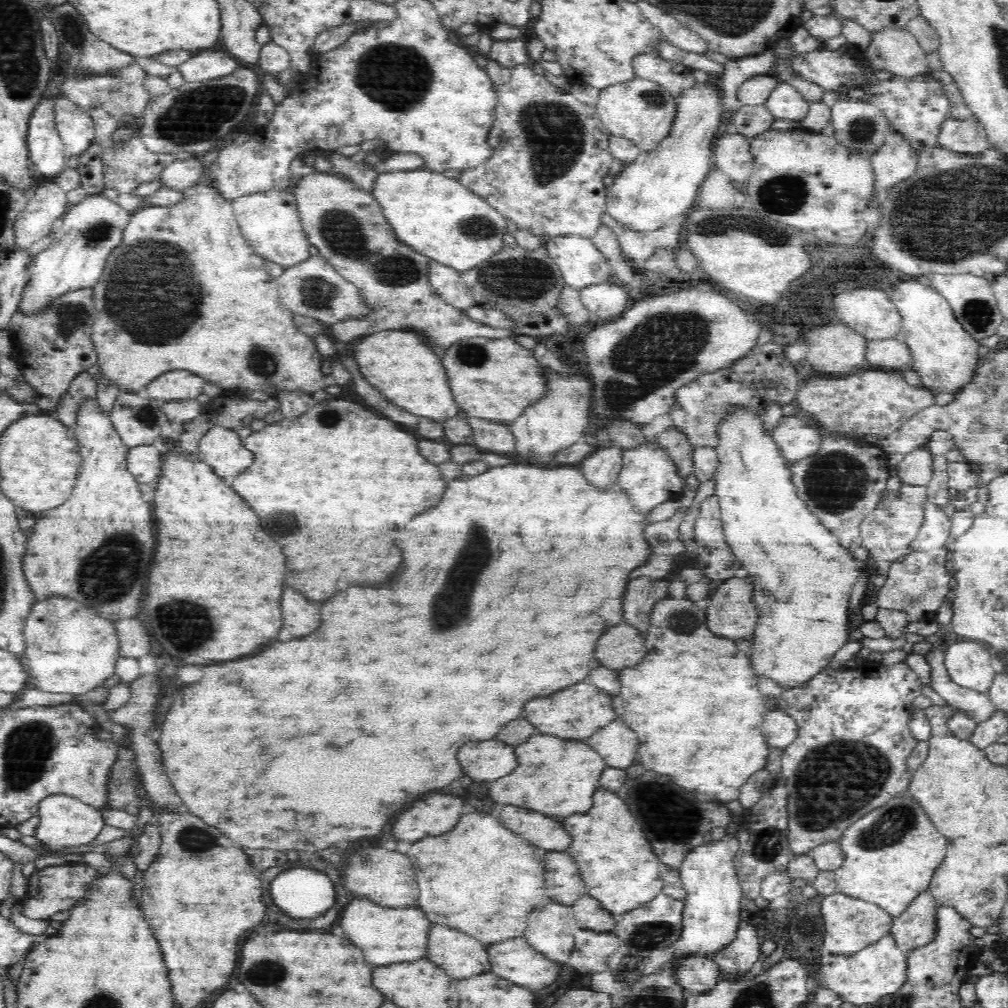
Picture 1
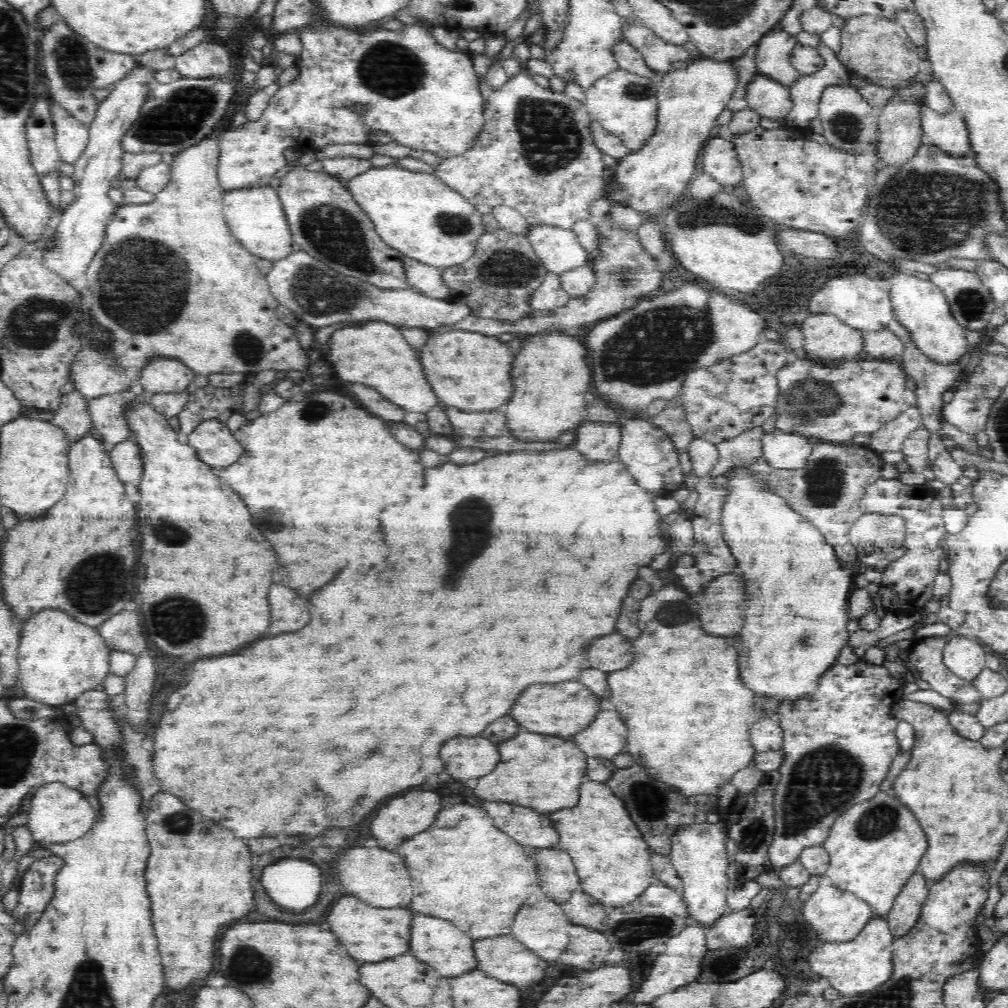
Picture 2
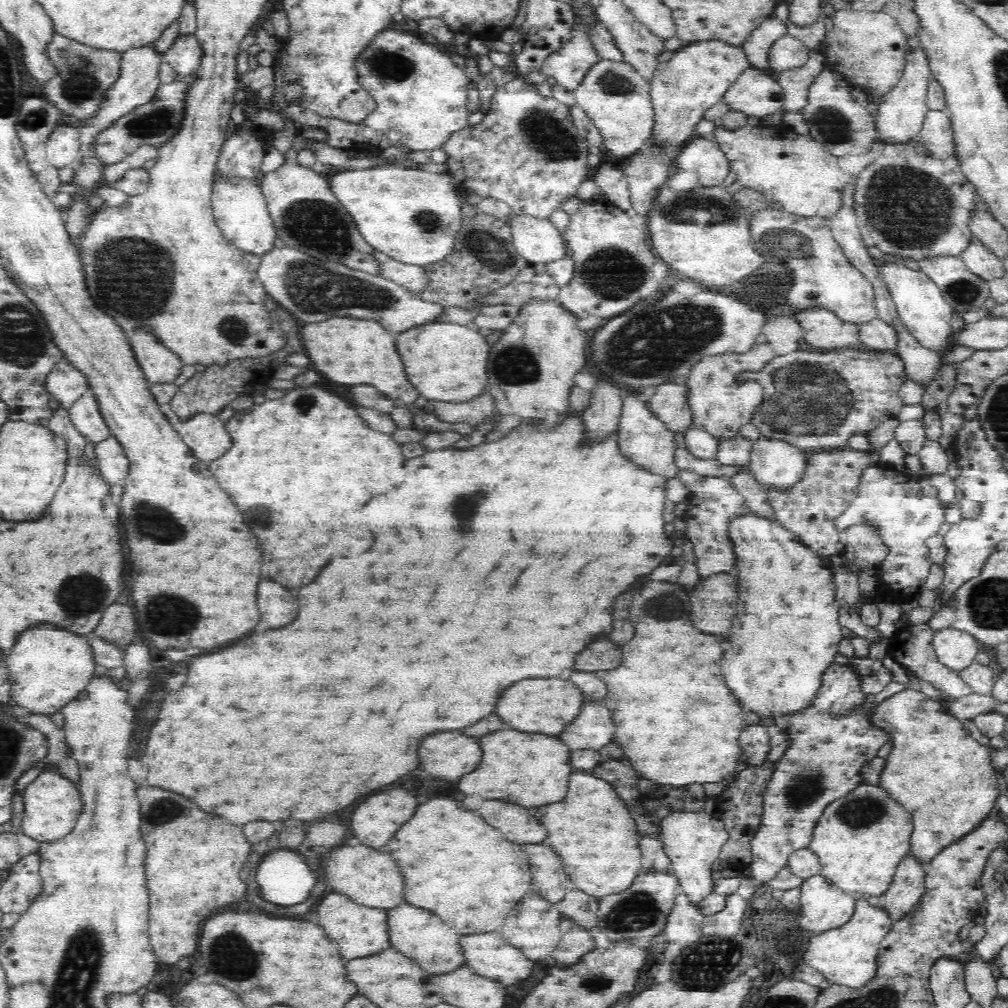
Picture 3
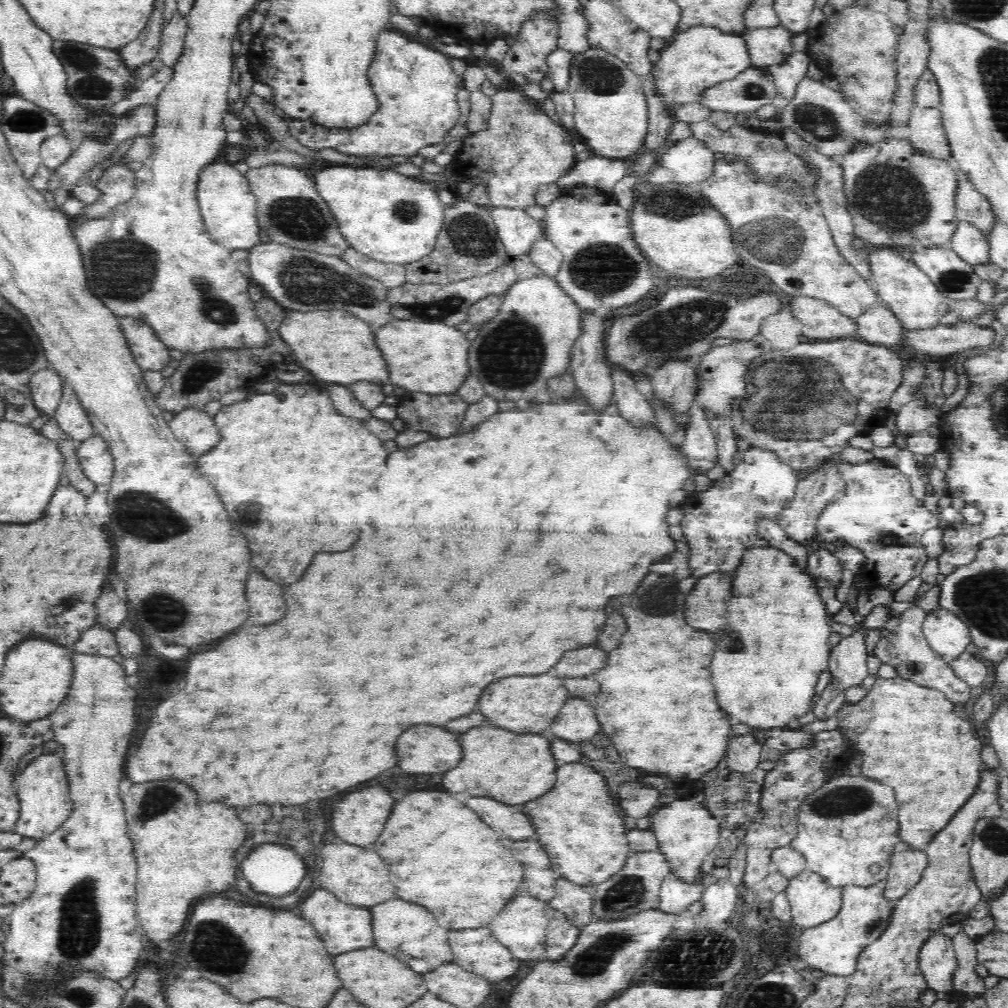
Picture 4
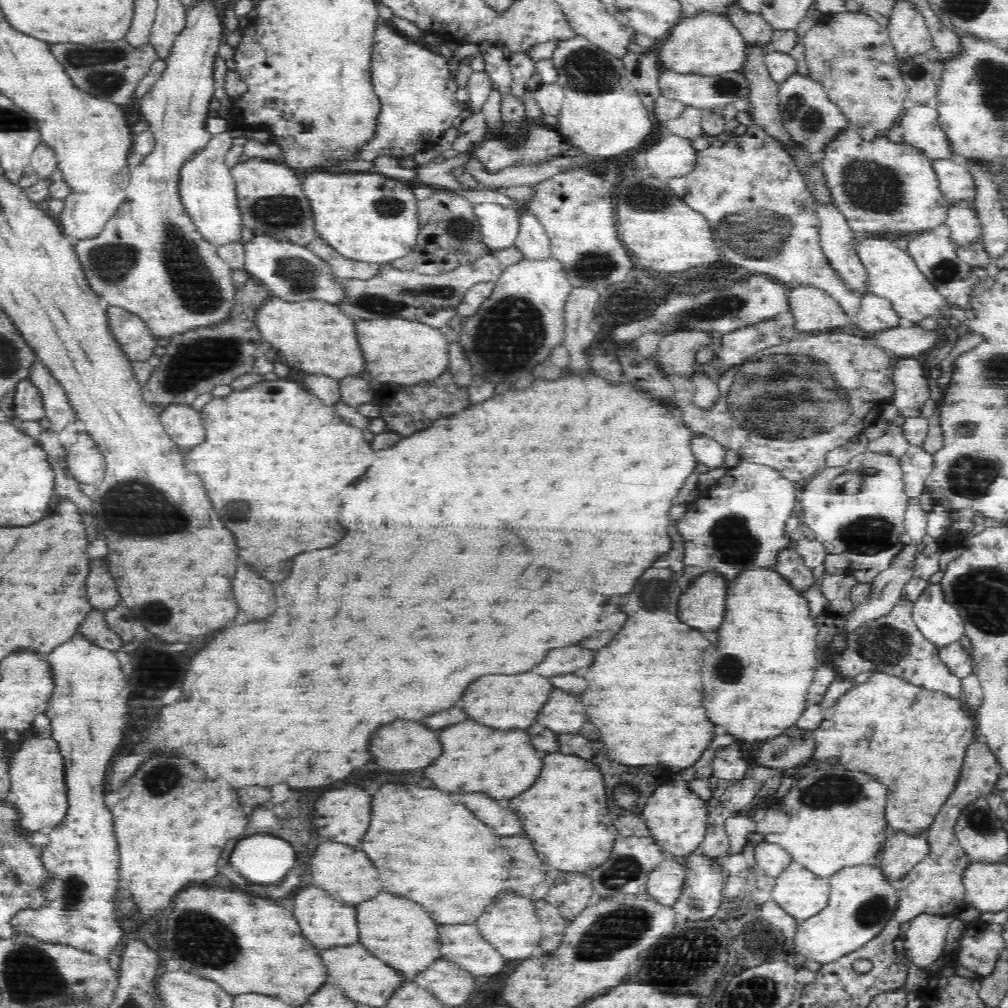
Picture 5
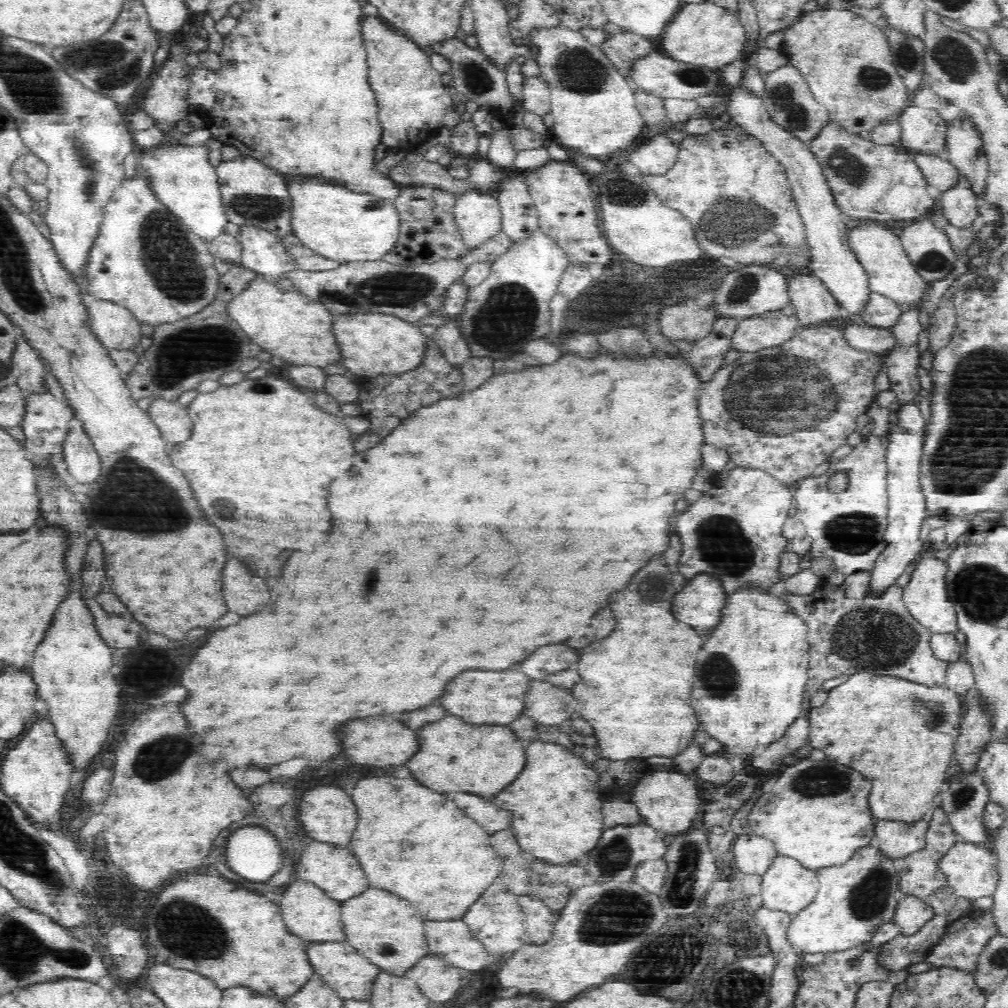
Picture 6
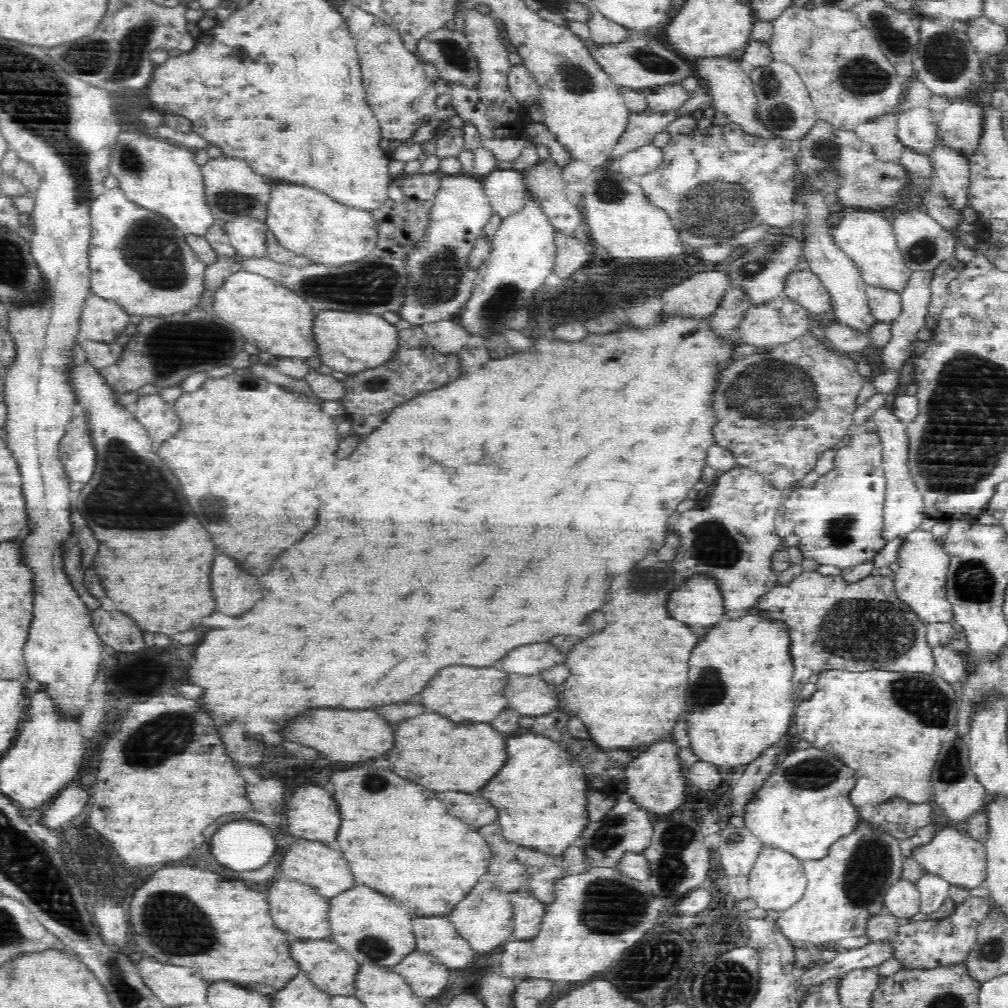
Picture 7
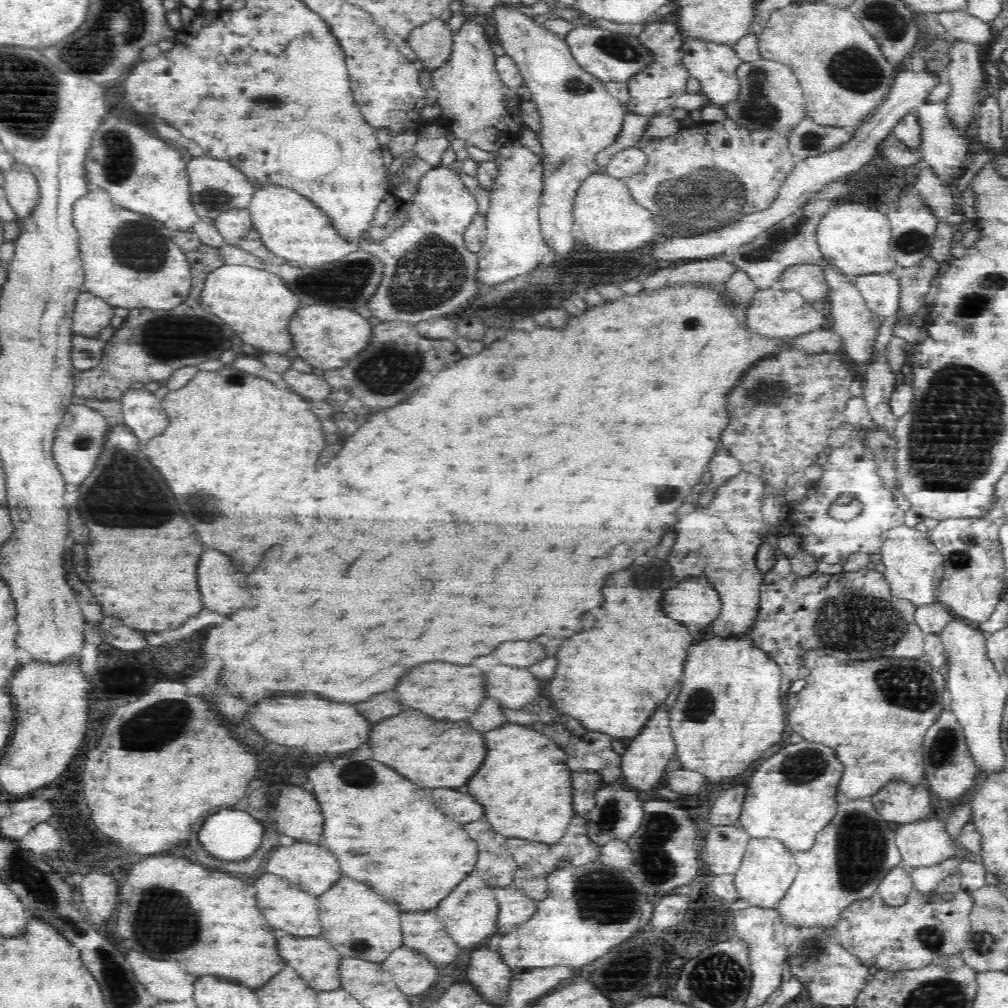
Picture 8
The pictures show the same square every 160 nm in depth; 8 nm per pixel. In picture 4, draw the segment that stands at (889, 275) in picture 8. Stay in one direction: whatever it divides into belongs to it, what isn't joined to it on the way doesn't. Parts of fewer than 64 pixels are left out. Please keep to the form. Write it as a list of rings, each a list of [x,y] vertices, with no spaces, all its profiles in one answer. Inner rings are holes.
[[[876,300],[866,312],[855,318],[857,338],[884,347],[898,346],[905,331],[898,317],[882,300]]]

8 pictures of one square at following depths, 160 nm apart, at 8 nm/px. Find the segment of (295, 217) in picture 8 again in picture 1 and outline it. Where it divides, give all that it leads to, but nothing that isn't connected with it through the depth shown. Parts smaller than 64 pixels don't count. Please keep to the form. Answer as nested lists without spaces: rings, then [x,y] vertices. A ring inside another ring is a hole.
[[[428,168],[379,172],[368,191],[394,238],[434,263],[464,272],[482,264],[504,246],[506,218],[442,172]]]

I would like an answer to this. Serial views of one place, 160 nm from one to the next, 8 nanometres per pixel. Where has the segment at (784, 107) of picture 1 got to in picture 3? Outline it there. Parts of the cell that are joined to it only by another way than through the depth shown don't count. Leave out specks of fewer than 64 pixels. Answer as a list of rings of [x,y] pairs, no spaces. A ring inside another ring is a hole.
[[[751,66],[725,90],[721,102],[730,111],[762,118],[783,109],[783,90],[774,73]]]

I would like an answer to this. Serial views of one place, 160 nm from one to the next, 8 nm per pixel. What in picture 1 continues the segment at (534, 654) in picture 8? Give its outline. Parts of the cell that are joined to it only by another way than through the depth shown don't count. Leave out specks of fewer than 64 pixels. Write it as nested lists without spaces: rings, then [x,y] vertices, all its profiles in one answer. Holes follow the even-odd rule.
[[[618,624],[610,628],[606,634],[600,638],[600,650],[594,654],[594,660],[602,664],[602,668],[610,668],[619,671],[623,668],[630,668],[642,660],[646,654],[644,650],[645,638],[628,624]]]

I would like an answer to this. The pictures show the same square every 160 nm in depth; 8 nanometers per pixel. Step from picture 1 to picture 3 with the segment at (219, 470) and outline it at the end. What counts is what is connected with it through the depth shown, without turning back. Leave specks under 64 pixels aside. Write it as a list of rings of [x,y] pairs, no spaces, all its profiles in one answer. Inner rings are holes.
[[[193,414],[180,421],[176,429],[193,455],[203,461],[209,462],[222,456],[232,444],[224,421],[215,414]]]

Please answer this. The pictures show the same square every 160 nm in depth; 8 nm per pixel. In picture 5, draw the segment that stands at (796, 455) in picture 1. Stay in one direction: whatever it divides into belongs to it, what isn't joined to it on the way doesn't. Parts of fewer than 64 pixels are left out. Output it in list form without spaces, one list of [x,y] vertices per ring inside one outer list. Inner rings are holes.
[[[742,461],[736,467],[730,467],[721,479],[688,504],[688,512],[678,522],[678,532],[684,538],[684,572],[688,574],[688,578],[694,580],[694,576],[698,574],[718,572],[726,580],[734,580],[746,570],[774,570],[779,553],[792,545],[784,528],[786,520],[794,514],[792,510],[795,500],[794,483],[773,468]]]

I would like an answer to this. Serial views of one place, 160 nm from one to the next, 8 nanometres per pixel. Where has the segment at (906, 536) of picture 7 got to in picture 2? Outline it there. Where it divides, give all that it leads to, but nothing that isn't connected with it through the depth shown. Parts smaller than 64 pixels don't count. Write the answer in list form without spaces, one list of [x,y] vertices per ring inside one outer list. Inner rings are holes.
[[[951,635],[943,646],[943,663],[956,676],[970,681],[985,666],[984,645],[964,635]]]

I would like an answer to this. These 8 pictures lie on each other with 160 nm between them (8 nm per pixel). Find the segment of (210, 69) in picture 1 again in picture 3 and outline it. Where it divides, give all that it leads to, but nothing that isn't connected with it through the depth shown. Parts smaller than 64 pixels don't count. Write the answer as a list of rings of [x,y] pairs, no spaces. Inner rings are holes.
[[[178,33],[172,44],[163,52],[163,61],[178,75],[187,76],[200,64],[201,48],[195,36],[190,33]]]

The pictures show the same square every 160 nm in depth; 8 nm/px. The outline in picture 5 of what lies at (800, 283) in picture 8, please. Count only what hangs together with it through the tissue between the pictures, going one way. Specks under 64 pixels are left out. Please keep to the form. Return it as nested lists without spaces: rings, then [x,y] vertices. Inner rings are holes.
[[[814,286],[789,287],[787,296],[790,302],[790,312],[793,314],[794,328],[802,334],[825,333],[846,327],[853,319],[848,317],[840,304],[828,292]]]

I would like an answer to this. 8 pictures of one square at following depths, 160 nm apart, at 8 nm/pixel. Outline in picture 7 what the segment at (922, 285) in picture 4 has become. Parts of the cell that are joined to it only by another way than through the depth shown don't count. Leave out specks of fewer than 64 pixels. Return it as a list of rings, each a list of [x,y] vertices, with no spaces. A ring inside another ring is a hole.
[[[856,209],[854,212],[842,213],[840,220],[831,226],[831,240],[847,258],[850,258],[854,267],[858,268],[858,273],[862,275],[862,281],[868,286],[881,286],[901,293],[908,278],[912,276],[913,272],[908,270],[904,265],[904,258],[901,257],[891,218],[885,217],[880,210]]]

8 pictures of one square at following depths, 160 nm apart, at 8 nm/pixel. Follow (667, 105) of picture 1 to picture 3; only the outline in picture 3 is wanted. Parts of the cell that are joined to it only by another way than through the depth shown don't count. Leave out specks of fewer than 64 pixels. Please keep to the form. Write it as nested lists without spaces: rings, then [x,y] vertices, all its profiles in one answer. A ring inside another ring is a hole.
[[[598,60],[573,90],[577,103],[568,107],[572,124],[588,146],[595,146],[621,159],[646,146],[655,126],[650,82],[624,62]]]

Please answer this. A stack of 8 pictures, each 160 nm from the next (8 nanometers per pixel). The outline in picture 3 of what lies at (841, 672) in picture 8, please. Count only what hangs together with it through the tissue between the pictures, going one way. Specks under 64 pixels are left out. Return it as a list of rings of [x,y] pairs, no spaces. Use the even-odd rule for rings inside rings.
[[[904,687],[883,701],[868,713],[869,722],[883,730],[892,742],[892,750],[884,758],[884,768],[880,772],[879,786],[886,789],[894,800],[910,814],[910,854],[920,862],[928,862],[944,845],[974,828],[986,812],[995,807],[1000,791],[997,789],[995,769],[991,765],[990,750],[970,736],[966,726],[948,712],[940,700],[932,700],[924,692]]]

